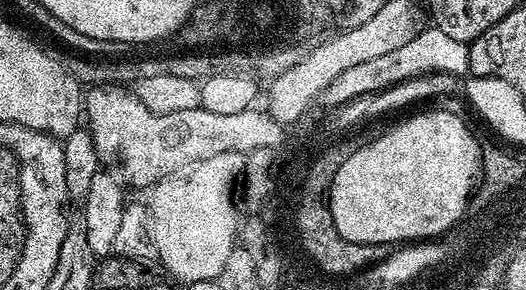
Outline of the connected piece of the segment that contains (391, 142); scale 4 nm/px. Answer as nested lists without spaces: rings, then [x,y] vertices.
[[[444,111],[420,112],[401,124],[393,123],[384,140],[372,142],[369,148],[362,146],[357,152],[349,151],[342,166],[338,166],[332,188],[328,191],[330,210],[336,211],[334,226],[338,226],[342,238],[350,242],[359,238],[408,242],[411,236],[424,236],[424,232],[451,224],[456,216],[460,216],[460,204],[464,204],[468,184],[472,184],[472,172],[476,172],[472,140],[477,133],[468,129],[465,120],[463,115],[455,116]]]

